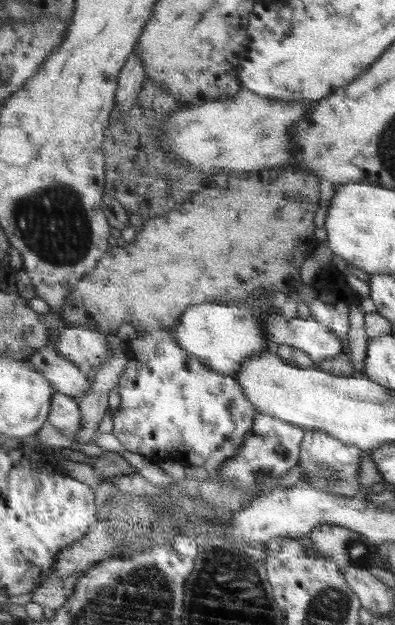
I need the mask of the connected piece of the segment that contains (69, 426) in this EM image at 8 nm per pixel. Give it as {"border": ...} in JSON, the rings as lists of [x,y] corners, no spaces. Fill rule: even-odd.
{"border":[[[56,393],[49,419],[54,427],[75,441],[79,431],[83,430],[83,411],[79,398]]]}

